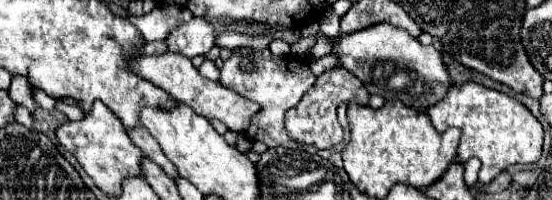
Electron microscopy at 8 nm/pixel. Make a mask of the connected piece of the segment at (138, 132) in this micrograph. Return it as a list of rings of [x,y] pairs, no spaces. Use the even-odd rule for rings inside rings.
[[[137,127],[137,129],[129,129],[129,137],[131,141],[149,157],[153,159],[171,179],[177,179],[179,173],[177,173],[177,167],[173,167],[173,163],[165,157],[165,153],[161,151],[157,139],[145,129],[145,127]]]

